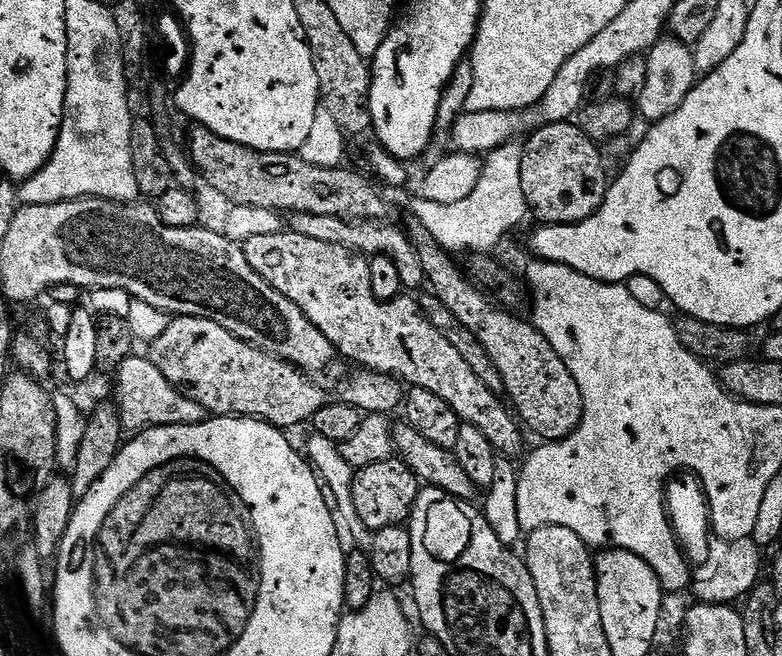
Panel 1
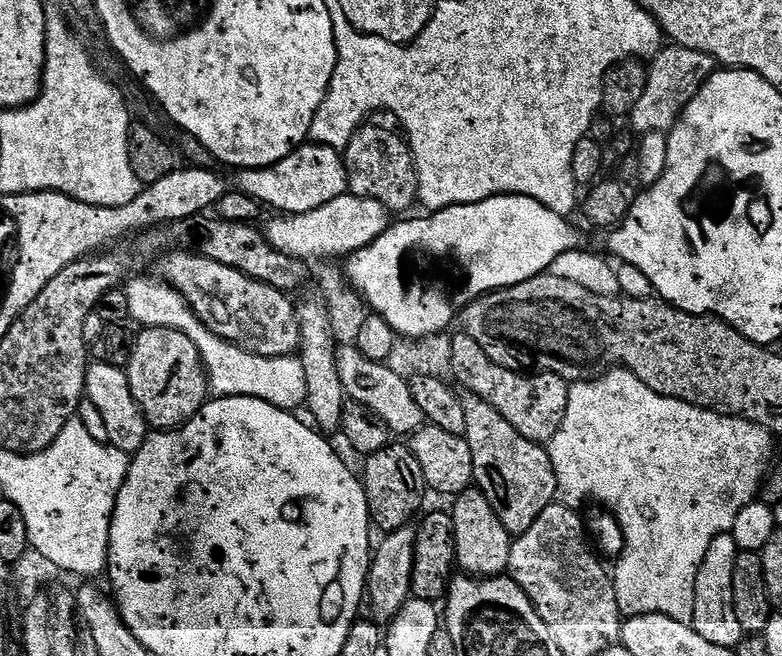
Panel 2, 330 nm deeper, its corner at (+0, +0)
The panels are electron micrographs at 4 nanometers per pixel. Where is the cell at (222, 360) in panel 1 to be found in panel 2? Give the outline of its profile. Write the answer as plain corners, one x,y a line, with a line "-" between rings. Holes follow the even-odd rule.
144,328
132,341
132,353
126,371
130,382
130,394
134,394
134,402
138,402
142,414
153,429
175,430
187,424
192,417
200,413
200,407
210,399
208,371
204,369
204,360
201,359
196,344
178,330

